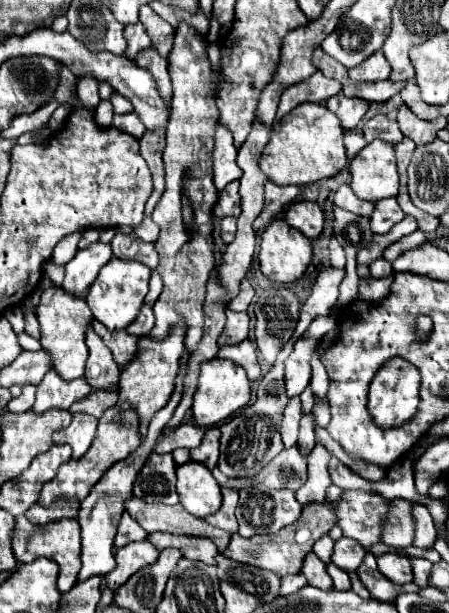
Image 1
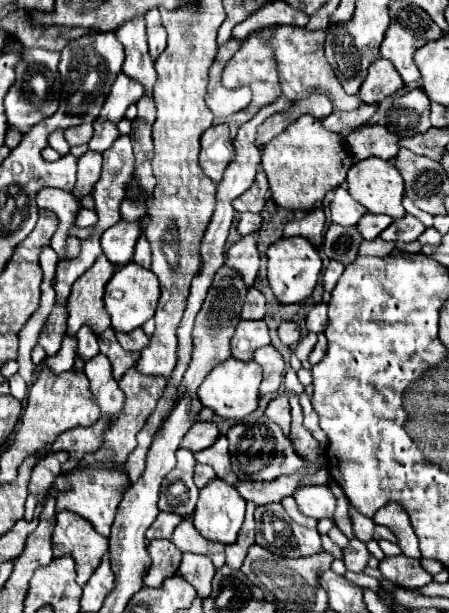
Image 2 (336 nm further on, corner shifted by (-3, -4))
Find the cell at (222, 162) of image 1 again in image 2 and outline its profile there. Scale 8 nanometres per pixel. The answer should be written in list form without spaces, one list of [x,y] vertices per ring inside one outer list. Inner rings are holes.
[[[217,123],[211,125],[203,137],[201,137],[201,153],[199,153],[199,165],[211,177],[215,183],[223,179],[223,169],[233,161],[235,149],[229,137],[229,125]]]

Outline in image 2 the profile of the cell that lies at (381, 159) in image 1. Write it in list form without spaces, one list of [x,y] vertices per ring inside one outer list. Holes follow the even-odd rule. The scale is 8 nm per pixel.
[[[379,157],[357,161],[347,173],[349,193],[369,213],[385,213],[393,219],[405,215],[401,205],[403,177],[399,171]]]

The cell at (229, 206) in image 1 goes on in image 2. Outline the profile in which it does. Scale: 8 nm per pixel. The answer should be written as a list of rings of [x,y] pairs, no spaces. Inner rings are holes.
[[[259,171],[257,177],[255,177],[255,183],[253,183],[241,197],[237,197],[237,199],[233,201],[235,211],[239,211],[239,213],[245,213],[245,211],[259,213],[259,211],[263,209],[263,205],[265,205],[267,189],[269,189],[267,177],[265,177],[263,171]]]

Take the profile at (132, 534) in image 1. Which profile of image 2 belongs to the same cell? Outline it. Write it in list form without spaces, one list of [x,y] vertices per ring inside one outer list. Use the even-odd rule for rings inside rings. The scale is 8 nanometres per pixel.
[[[159,513],[155,523],[145,533],[147,541],[151,541],[151,539],[169,539],[175,525],[179,525],[179,521],[181,521],[181,517],[175,515],[175,513]]]

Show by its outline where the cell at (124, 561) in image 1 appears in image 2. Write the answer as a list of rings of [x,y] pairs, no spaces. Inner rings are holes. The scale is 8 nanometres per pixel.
[[[155,539],[147,547],[151,565],[143,575],[145,587],[159,587],[165,577],[175,575],[179,569],[179,555],[181,551],[169,539]]]

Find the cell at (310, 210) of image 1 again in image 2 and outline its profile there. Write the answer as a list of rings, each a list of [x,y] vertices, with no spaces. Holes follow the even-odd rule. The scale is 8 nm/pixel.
[[[315,207],[303,219],[295,219],[295,221],[287,223],[283,235],[285,237],[301,235],[301,237],[309,239],[315,247],[319,247],[323,243],[323,227],[325,227],[325,213],[321,207]]]

